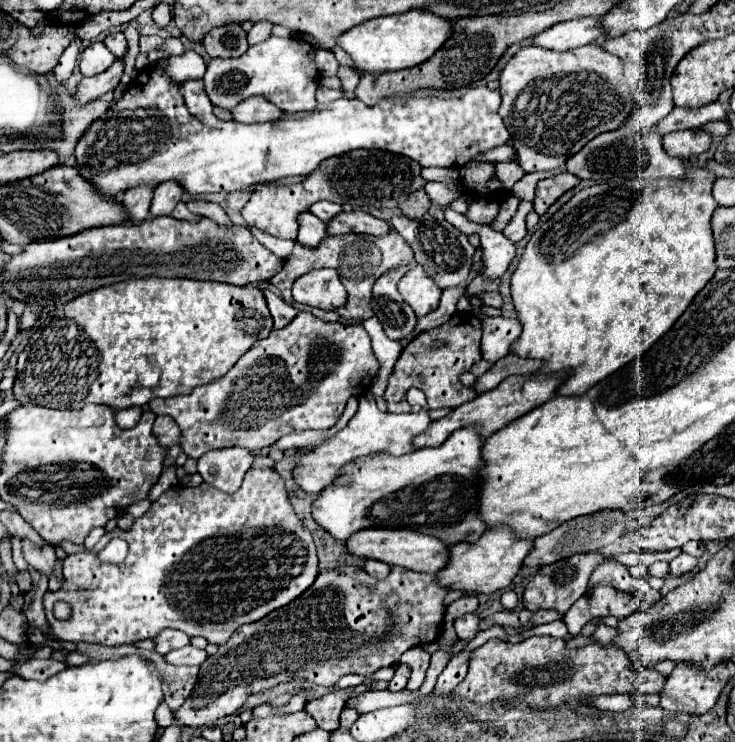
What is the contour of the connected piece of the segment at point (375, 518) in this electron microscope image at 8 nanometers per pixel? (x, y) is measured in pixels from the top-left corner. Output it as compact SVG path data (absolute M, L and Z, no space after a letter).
M468 426L456 430L438 448L420 448L404 456L392 456L386 452L378 452L376 456L364 456L348 464L342 476L320 492L320 496L314 500L312 506L314 520L338 540L348 540L352 534L366 528L384 528L384 530L414 530L446 540L448 544L474 542L486 532L486 522L476 510L478 494L482 488L480 470L484 466L482 458L484 442L486 438L482 436L480 426Z

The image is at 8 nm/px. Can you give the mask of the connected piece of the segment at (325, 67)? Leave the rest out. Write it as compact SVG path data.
M322 48L316 50L316 66L318 66L320 76L336 76L338 74L338 62L330 50L322 50Z

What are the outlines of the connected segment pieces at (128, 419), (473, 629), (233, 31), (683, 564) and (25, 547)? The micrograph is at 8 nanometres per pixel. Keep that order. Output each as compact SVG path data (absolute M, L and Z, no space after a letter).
M139 406L130 407L115 412L116 416L118 416L118 424L120 424L120 428L122 429L134 427L140 420L142 413L142 408Z
M464 614L464 616L456 618L454 630L462 642L470 642L480 632L480 618L476 614Z
M224 24L218 28L212 28L212 32L208 32L202 40L208 56L222 56L222 58L230 58L230 56L242 56L248 50L248 40L246 40L246 32L240 24Z
M680 554L678 558L674 558L674 560L670 562L670 566L672 566L672 576L682 576L682 574L694 570L696 564L698 564L698 558L694 558L694 556L690 556L690 554Z
M24 540L24 542L22 542L22 552L24 552L26 562L28 562L32 568L36 568L40 574L44 574L44 576L48 576L48 578L52 576L54 564L56 564L56 552L54 552L52 546L40 548L40 546L36 546L36 544Z

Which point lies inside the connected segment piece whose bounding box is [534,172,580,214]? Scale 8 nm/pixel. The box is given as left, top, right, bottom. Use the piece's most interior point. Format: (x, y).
(548, 190)

